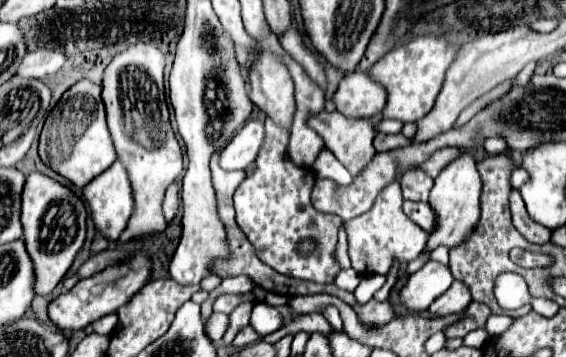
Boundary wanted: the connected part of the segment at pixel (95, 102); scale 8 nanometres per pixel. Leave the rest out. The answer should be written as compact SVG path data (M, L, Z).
M79 80L61 96L59 104L51 110L45 120L39 140L39 156L43 164L47 164L59 176L67 178L77 188L89 184L95 176L105 172L117 160L105 122L101 88L97 84L89 80Z

